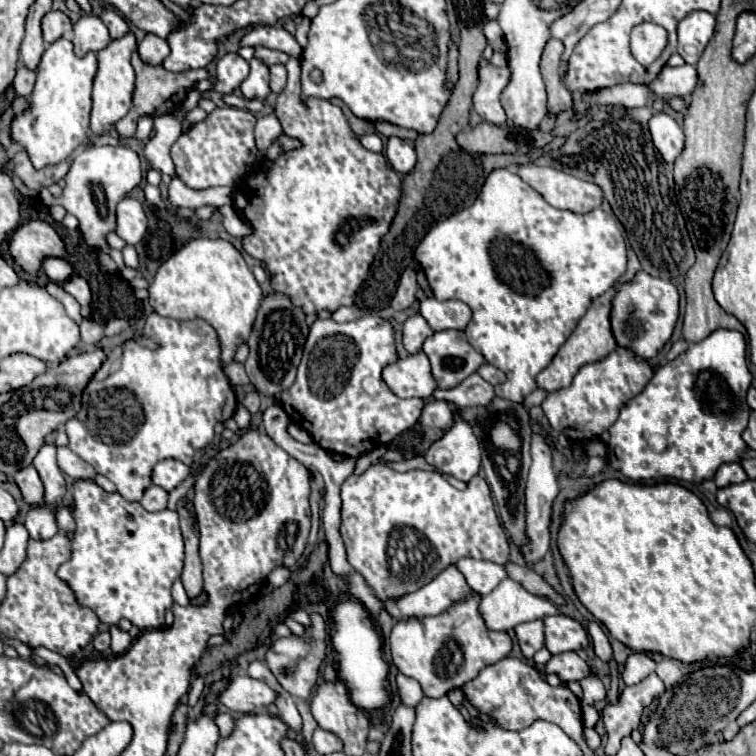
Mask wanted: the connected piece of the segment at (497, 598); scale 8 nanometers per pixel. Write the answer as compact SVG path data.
M503 579L489 595L481 599L479 611L489 629L511 631L513 627L545 619L547 615L563 615L555 603L545 597L531 595L513 579Z

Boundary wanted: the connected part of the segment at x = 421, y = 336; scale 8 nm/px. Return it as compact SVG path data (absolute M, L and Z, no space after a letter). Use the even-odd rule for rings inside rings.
M413 315L403 323L403 347L407 353L419 353L423 341L433 335L433 329L421 315Z

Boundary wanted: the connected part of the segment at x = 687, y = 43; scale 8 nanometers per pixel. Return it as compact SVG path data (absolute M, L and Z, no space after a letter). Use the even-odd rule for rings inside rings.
M707 11L689 13L677 27L679 45L677 53L685 59L685 63L695 65L711 41L715 31L715 17Z

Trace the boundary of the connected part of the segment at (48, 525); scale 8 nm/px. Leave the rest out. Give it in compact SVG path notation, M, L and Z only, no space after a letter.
M45 505L29 509L25 519L25 529L29 531L31 539L51 539L57 533L55 513Z

